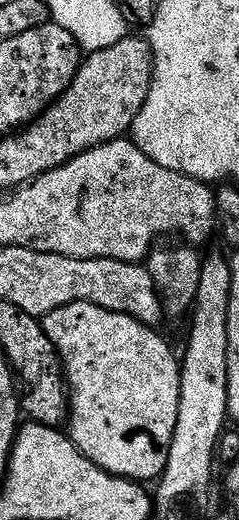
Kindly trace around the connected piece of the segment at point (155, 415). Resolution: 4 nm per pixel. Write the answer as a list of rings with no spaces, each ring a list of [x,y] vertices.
[[[77,301],[65,305],[41,318],[41,322],[62,358],[70,399],[68,436],[75,447],[89,461],[114,477],[125,477],[127,481],[139,483],[157,482],[168,463],[172,435],[176,435],[182,378],[179,354],[170,350],[169,343],[158,334],[157,328],[142,325],[128,315],[92,303]]]

